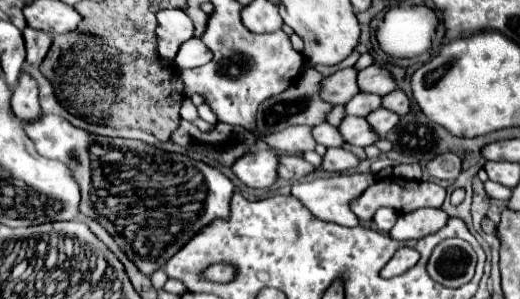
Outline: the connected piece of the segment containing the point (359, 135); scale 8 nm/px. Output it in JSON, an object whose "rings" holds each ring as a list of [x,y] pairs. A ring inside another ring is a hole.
{"rings":[[[353,115],[345,117],[339,125],[339,131],[341,131],[341,135],[345,137],[347,143],[357,145],[357,147],[369,147],[369,145],[373,145],[381,139],[373,131],[373,127],[369,127],[365,117],[353,117]]]}

